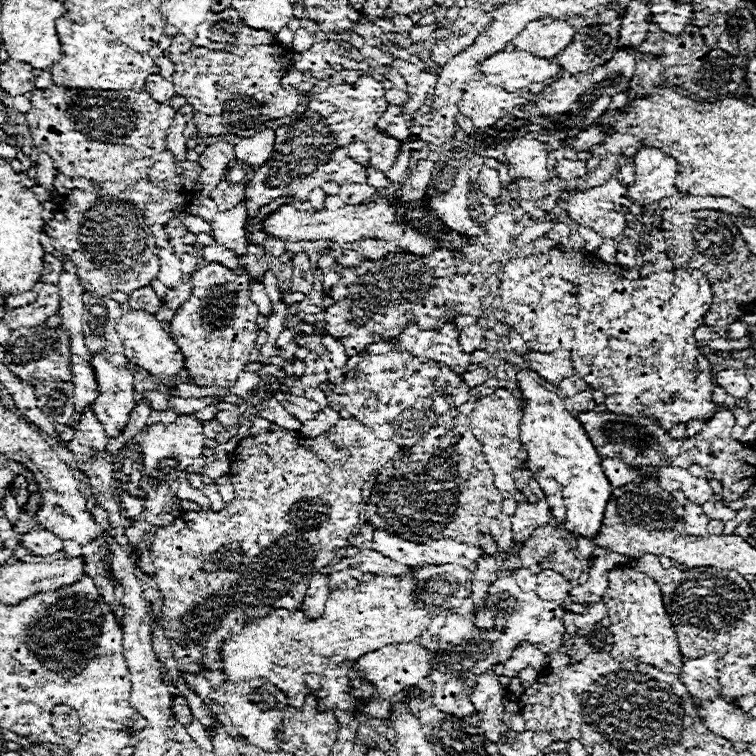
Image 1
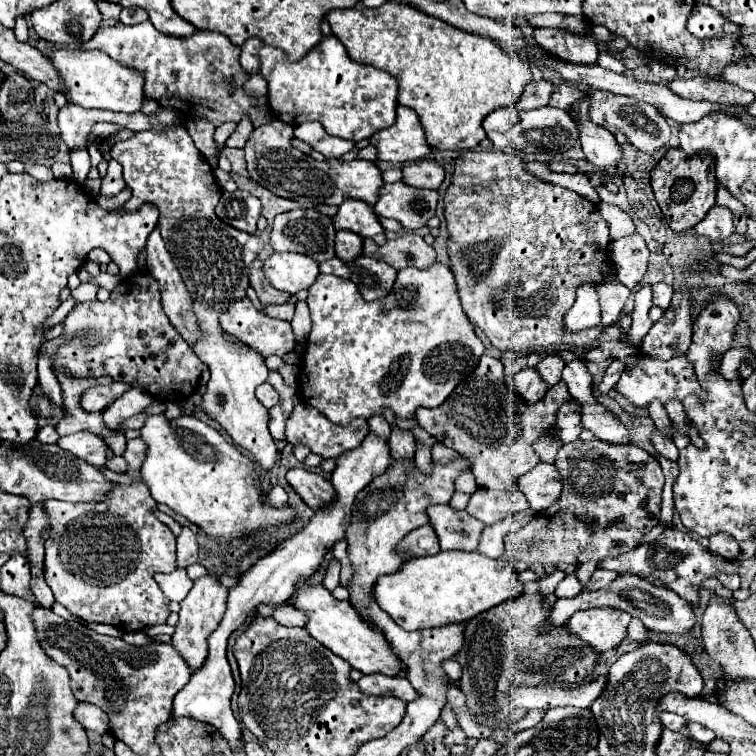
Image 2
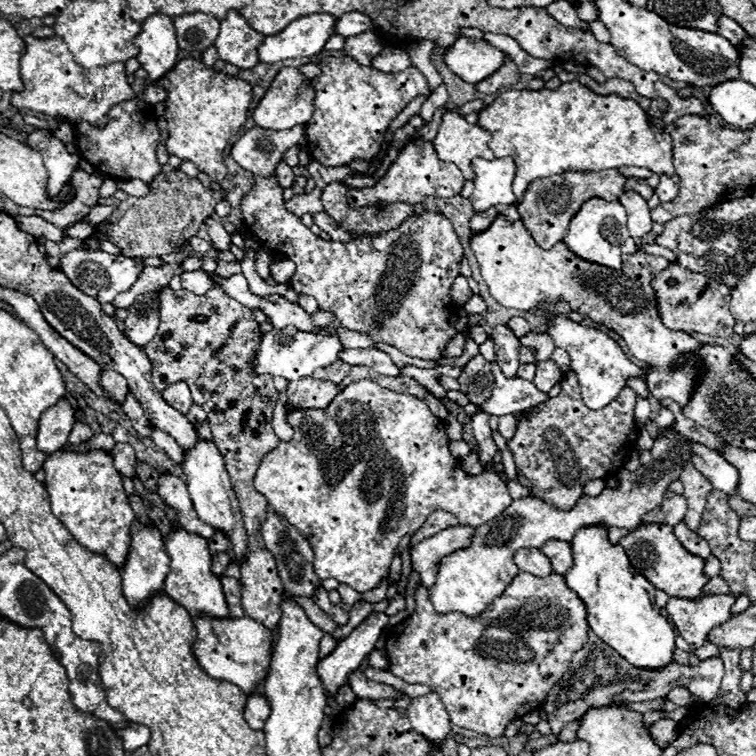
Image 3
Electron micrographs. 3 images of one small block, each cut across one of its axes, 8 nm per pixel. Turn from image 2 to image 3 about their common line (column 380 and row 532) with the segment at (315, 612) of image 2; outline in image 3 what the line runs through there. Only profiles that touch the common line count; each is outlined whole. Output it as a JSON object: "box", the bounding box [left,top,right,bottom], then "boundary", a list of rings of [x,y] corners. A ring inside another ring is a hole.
{"box":[620,524,708,600],"boundary":[[[640,524],[634,532],[624,536],[624,540],[620,540],[620,546],[626,550],[632,566],[642,576],[646,576],[646,580],[652,582],[656,590],[664,590],[668,596],[688,598],[688,600],[696,600],[704,596],[702,588],[708,582],[708,576],[704,574],[704,560],[700,556],[690,554],[678,542],[672,526]]]}

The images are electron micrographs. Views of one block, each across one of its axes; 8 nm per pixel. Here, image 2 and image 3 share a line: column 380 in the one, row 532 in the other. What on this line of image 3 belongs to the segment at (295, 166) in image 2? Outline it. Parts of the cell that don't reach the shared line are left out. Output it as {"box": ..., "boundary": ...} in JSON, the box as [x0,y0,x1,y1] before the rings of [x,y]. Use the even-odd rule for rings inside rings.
{"box":[164,530,230,618],"boundary":[[[178,530],[170,532],[164,544],[166,544],[166,554],[170,558],[170,570],[164,580],[164,592],[174,602],[184,606],[192,616],[208,614],[210,618],[230,618],[220,578],[212,574],[212,558],[206,540],[200,540],[200,536],[192,536],[184,530]]]}

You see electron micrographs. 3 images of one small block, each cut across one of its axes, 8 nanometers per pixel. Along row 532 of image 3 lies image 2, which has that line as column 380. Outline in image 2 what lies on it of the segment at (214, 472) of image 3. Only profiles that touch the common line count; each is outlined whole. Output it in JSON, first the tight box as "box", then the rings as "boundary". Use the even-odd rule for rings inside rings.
{"box":[332,200,386,246],"boundary":[[[346,200],[332,218],[332,224],[336,230],[350,230],[362,238],[372,238],[378,246],[386,242],[384,228],[380,226],[374,208],[360,200]]]}

